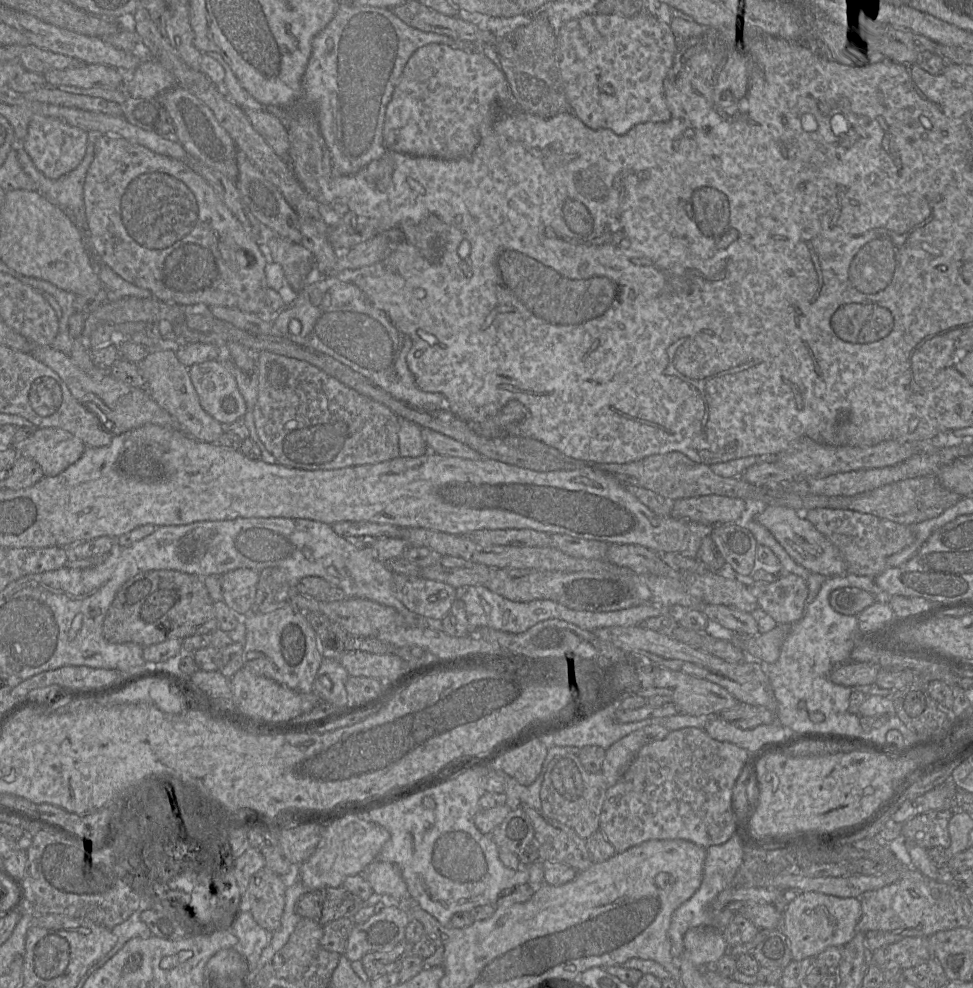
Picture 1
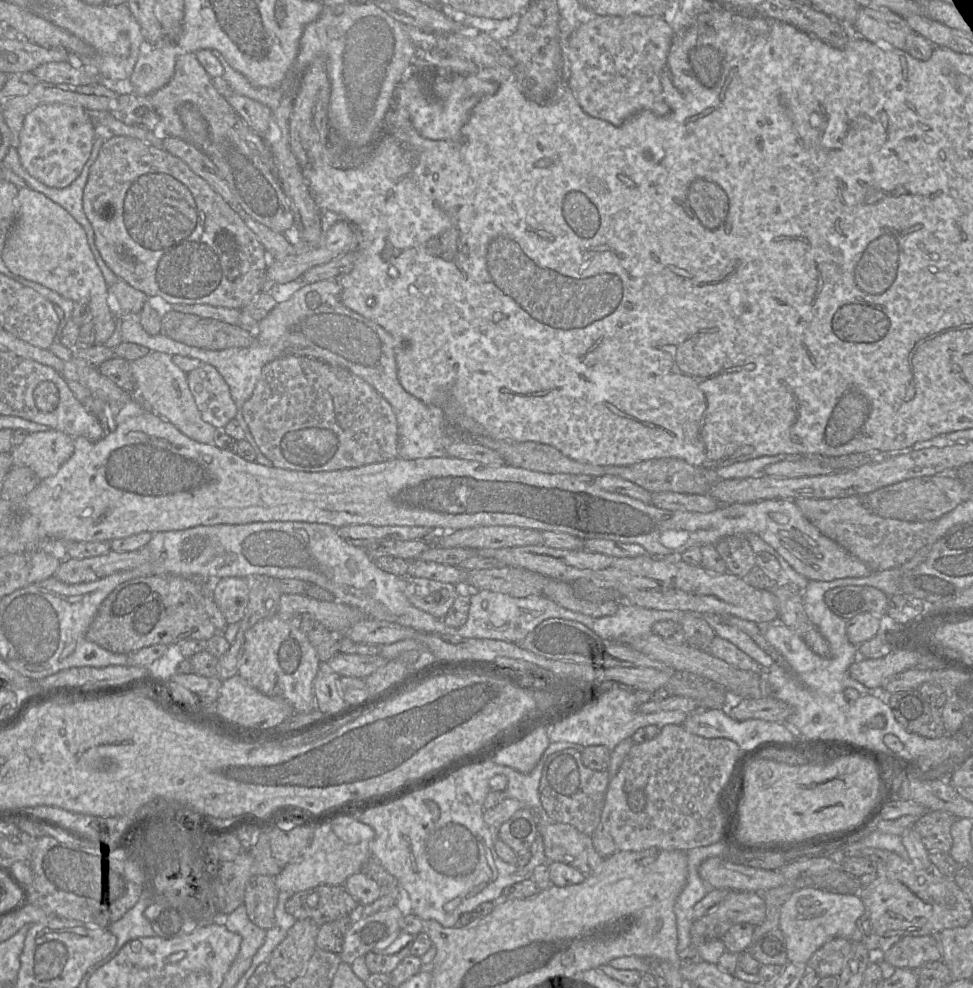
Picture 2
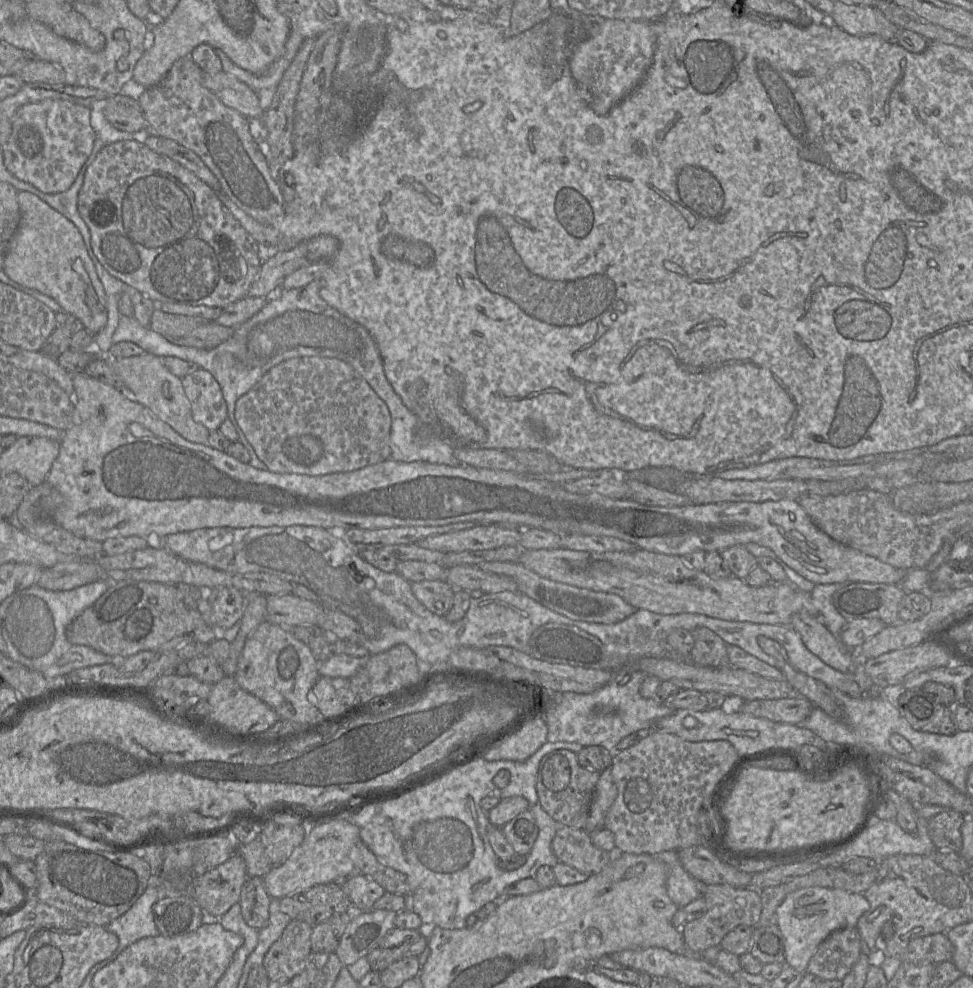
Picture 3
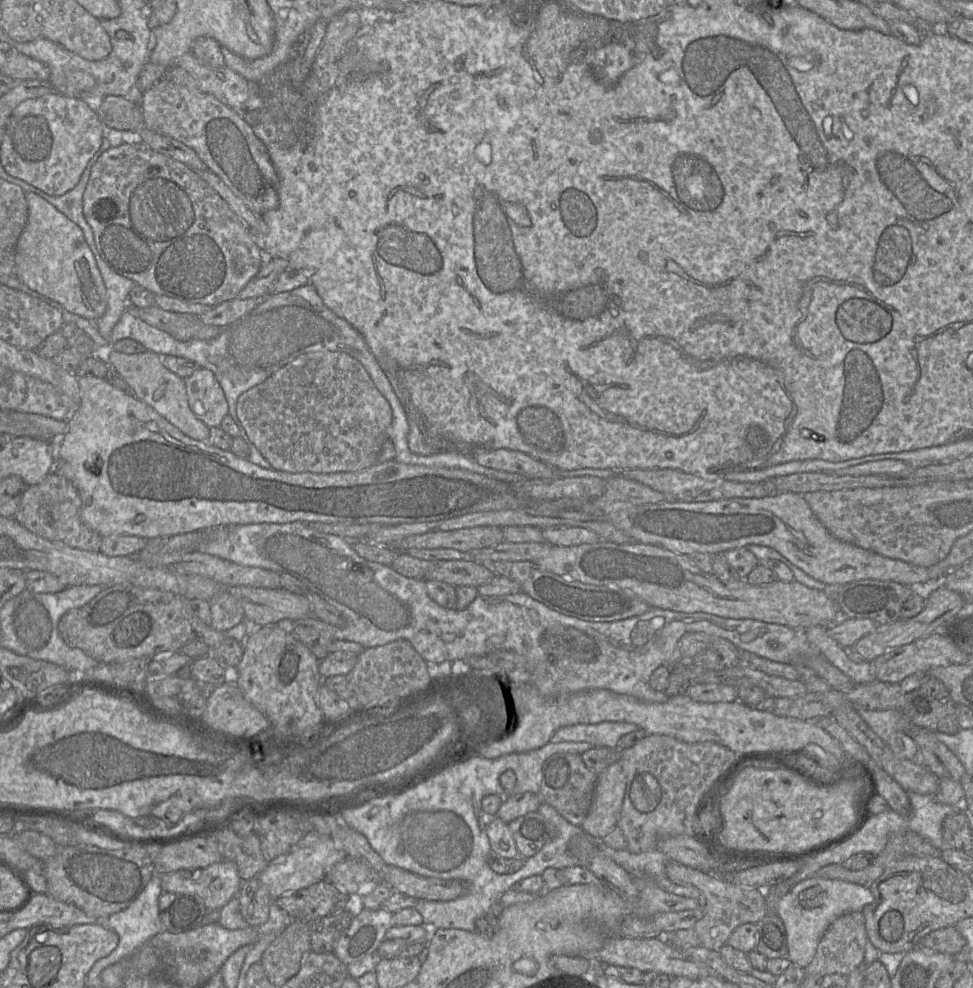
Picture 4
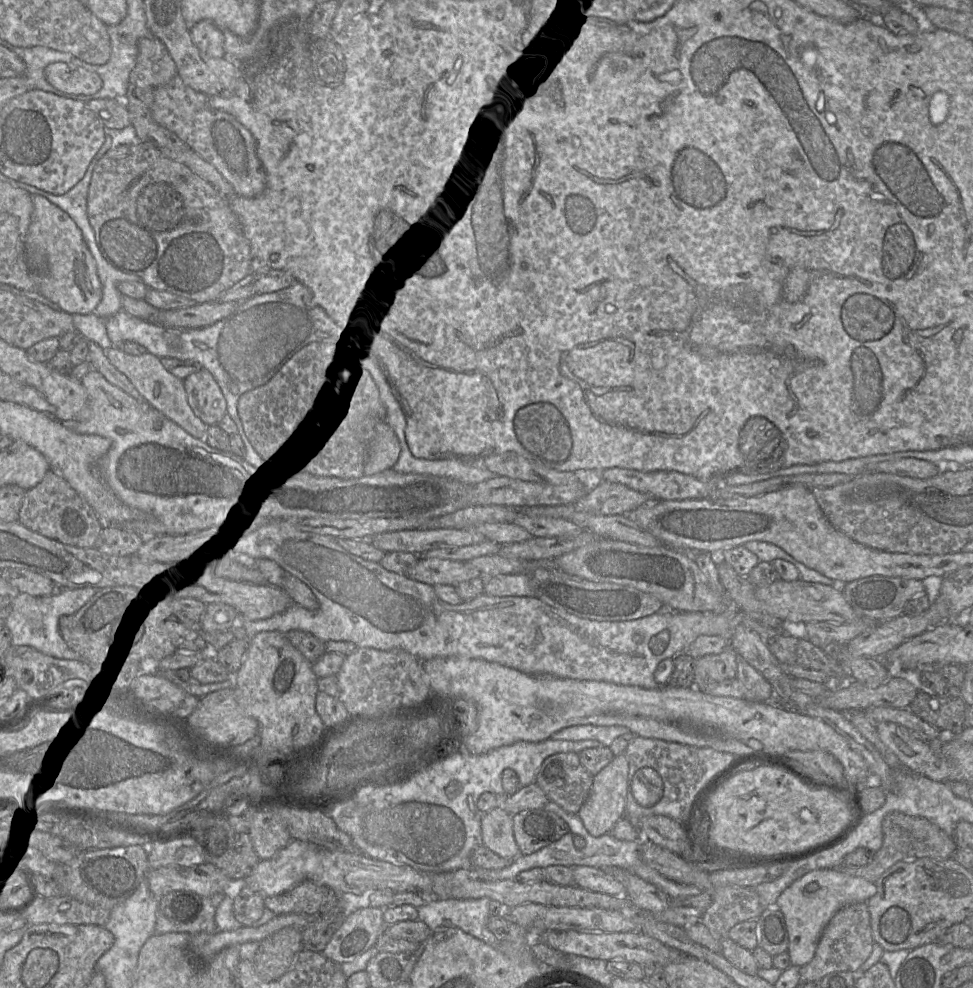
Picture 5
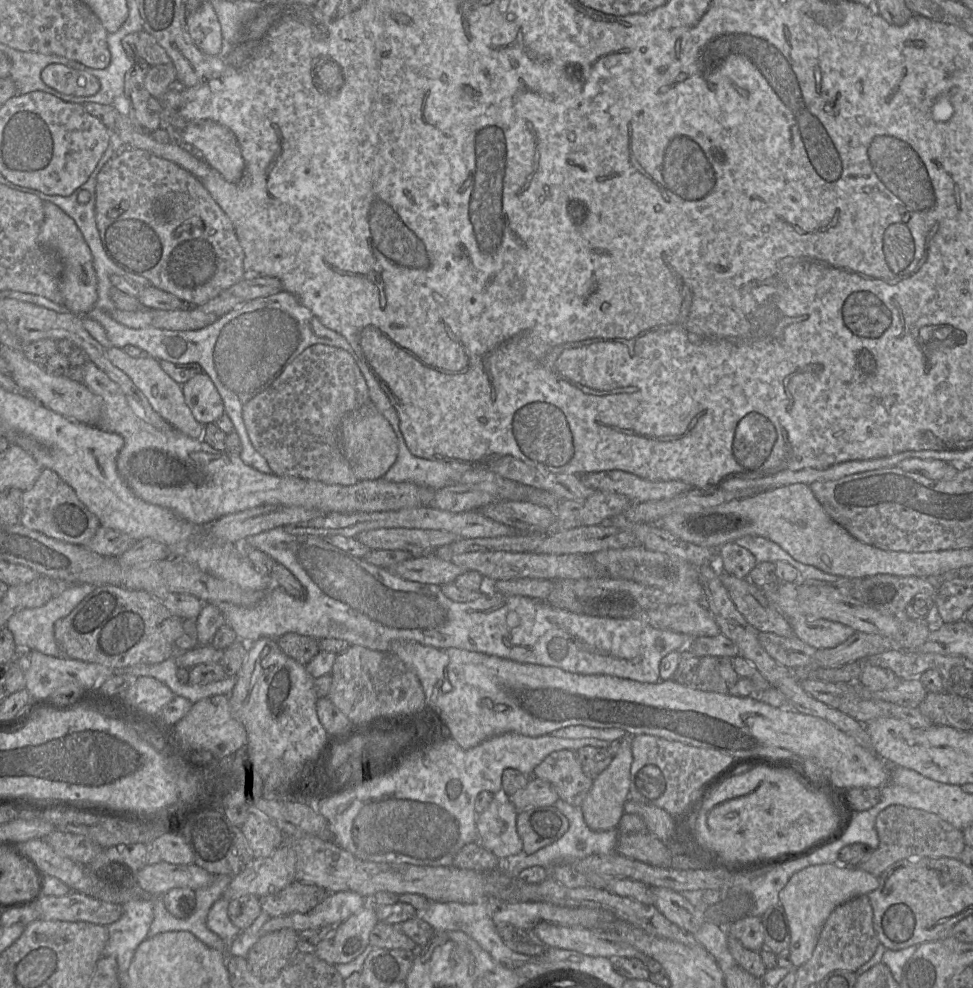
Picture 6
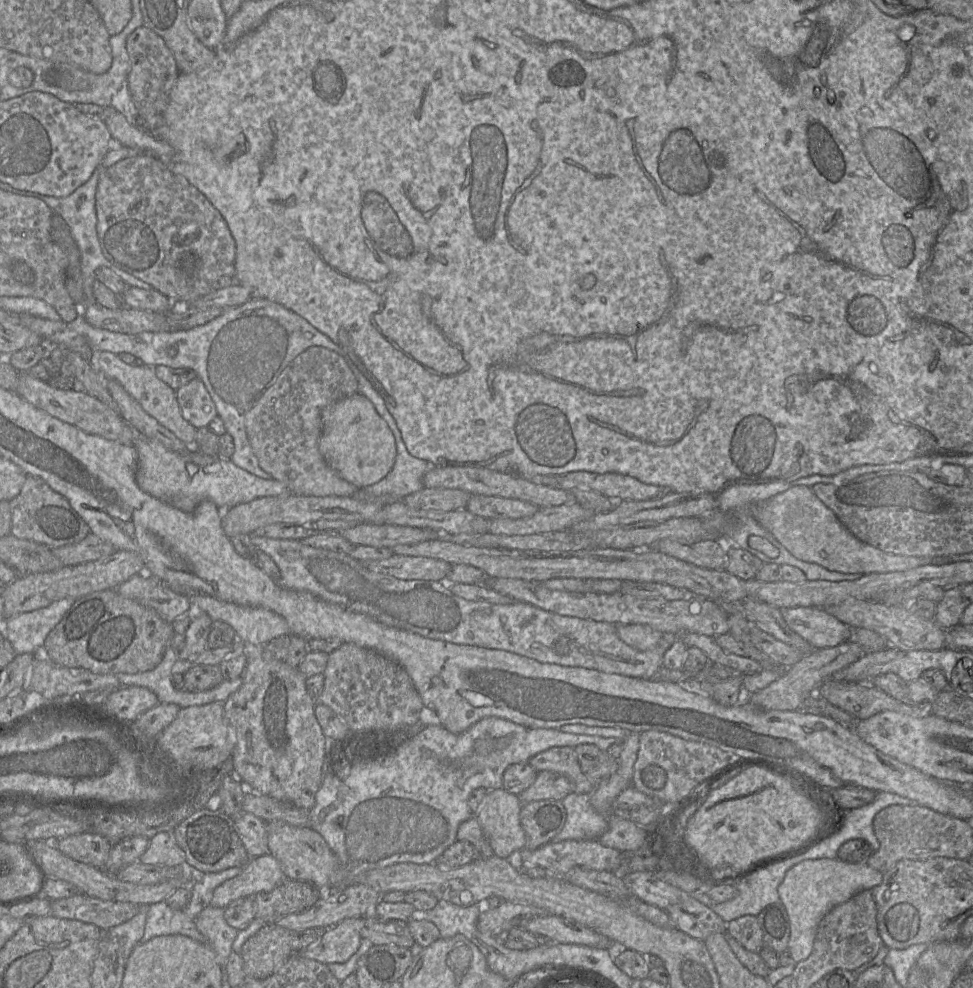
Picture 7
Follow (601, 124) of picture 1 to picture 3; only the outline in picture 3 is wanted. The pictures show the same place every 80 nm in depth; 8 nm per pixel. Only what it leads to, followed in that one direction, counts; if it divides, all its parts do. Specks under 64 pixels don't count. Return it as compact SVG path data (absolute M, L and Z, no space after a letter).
M604 19L600 24L593 24L589 27L590 36L575 46L570 60L571 75L576 82L581 98L598 115L607 115L644 78L652 63L656 47L657 33L654 22Z

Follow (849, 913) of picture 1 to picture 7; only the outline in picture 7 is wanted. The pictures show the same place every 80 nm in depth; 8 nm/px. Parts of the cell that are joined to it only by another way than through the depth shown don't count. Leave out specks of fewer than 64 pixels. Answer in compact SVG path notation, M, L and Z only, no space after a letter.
M839 859L804 860L791 867L778 887L779 901L790 922L789 953L798 963L812 952L817 929L822 918L835 906L846 902L855 894L872 889L882 881L882 873L865 862L849 863Z

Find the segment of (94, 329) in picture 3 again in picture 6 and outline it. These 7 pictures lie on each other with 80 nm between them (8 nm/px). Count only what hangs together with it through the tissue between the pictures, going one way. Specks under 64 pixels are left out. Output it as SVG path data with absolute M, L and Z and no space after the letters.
M43 202L44 220L38 235L38 242L55 251L62 263L59 290L62 305L78 316L86 315L98 300L97 275L93 267L93 257L82 233L74 220L51 202Z

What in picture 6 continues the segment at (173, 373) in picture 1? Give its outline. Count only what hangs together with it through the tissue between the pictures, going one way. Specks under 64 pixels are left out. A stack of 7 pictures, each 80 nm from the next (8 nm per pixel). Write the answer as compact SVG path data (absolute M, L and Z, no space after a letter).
M113 346L106 349L106 355L115 367L123 371L132 380L134 385L146 397L153 410L167 421L174 430L190 438L202 441L205 425L197 422L194 418L185 403L182 385L175 382L162 370L159 360L150 356L133 358L126 354L123 349Z

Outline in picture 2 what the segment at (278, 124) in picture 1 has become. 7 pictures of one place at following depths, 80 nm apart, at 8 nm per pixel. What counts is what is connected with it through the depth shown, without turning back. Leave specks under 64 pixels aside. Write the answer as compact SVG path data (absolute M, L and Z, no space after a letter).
M222 87L228 104L235 113L258 135L265 137L271 127L272 110L262 103Z

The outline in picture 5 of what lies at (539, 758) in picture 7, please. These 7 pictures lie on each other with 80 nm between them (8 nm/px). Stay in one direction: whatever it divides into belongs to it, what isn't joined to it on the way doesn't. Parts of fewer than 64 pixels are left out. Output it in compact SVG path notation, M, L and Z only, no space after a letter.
M566 752L553 754L543 761L536 783L549 801L578 814L589 795L593 777L581 764L578 753Z

